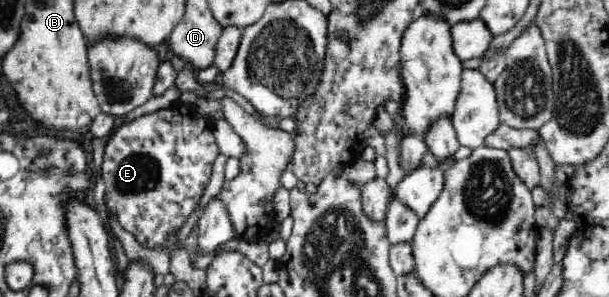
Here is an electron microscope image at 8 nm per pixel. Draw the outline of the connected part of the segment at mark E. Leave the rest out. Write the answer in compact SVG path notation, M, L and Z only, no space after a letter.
M181 104L181 108L175 110L159 109L137 116L110 134L101 168L107 203L123 228L130 232L141 246L151 249L160 247L164 238L181 228L197 208L201 195L209 183L212 164L220 154L213 131L209 122L201 118L197 107L195 110L187 110L185 104Z

